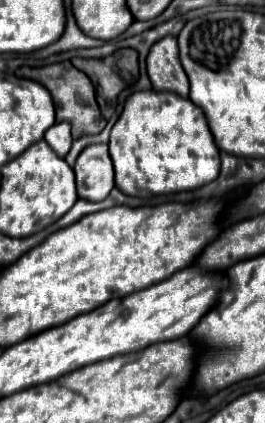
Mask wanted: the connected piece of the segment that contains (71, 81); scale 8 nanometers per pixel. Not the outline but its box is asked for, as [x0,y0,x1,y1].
[16,63,106,139]

